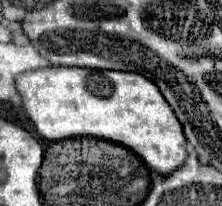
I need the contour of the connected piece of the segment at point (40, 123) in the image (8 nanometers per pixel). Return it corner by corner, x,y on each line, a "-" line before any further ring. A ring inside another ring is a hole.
46,67
16,77
24,109
36,131
48,141
68,137
98,137
114,141
140,155
148,169
166,177
186,159
186,137
160,89
140,73

